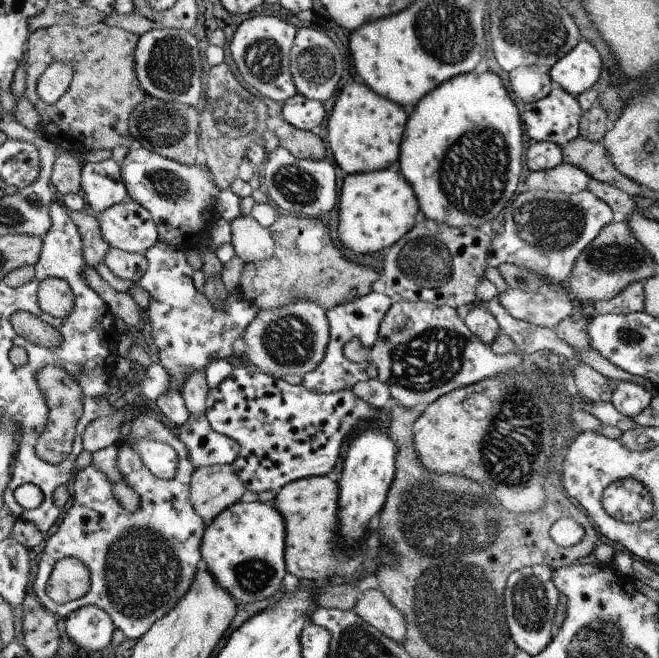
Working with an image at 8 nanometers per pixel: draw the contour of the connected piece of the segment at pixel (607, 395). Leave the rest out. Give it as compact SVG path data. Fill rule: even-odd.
M582 362L573 370L573 378L579 394L590 402L610 401L618 383Z

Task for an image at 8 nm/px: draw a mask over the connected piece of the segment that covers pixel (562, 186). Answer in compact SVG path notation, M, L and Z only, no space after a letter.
M562 162L548 170L532 171L527 176L525 184L529 190L572 195L586 189L590 180L590 176L576 166Z

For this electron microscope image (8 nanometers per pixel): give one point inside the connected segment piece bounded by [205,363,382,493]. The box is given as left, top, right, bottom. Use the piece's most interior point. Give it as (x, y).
(285, 433)

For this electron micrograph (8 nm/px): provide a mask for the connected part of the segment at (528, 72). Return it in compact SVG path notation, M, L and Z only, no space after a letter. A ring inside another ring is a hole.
M539 66L515 68L509 72L509 80L510 90L526 103L542 100L554 87L548 69Z

